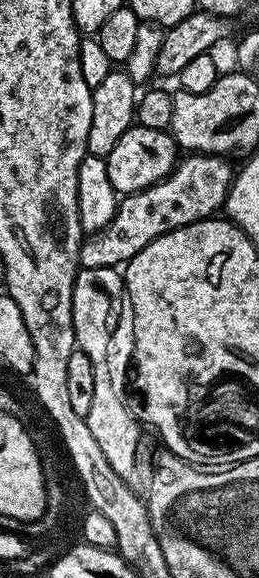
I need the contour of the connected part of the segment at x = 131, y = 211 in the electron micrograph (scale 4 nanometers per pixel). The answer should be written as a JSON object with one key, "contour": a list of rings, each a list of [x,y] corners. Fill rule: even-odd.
{"contour":[[[190,153],[152,187],[125,194],[119,200],[118,214],[98,233],[89,234],[83,240],[82,250],[78,253],[81,268],[125,266],[160,235],[213,218],[217,214],[214,212],[225,206],[230,184],[234,181],[235,166],[226,161],[229,160],[217,153]]]}

